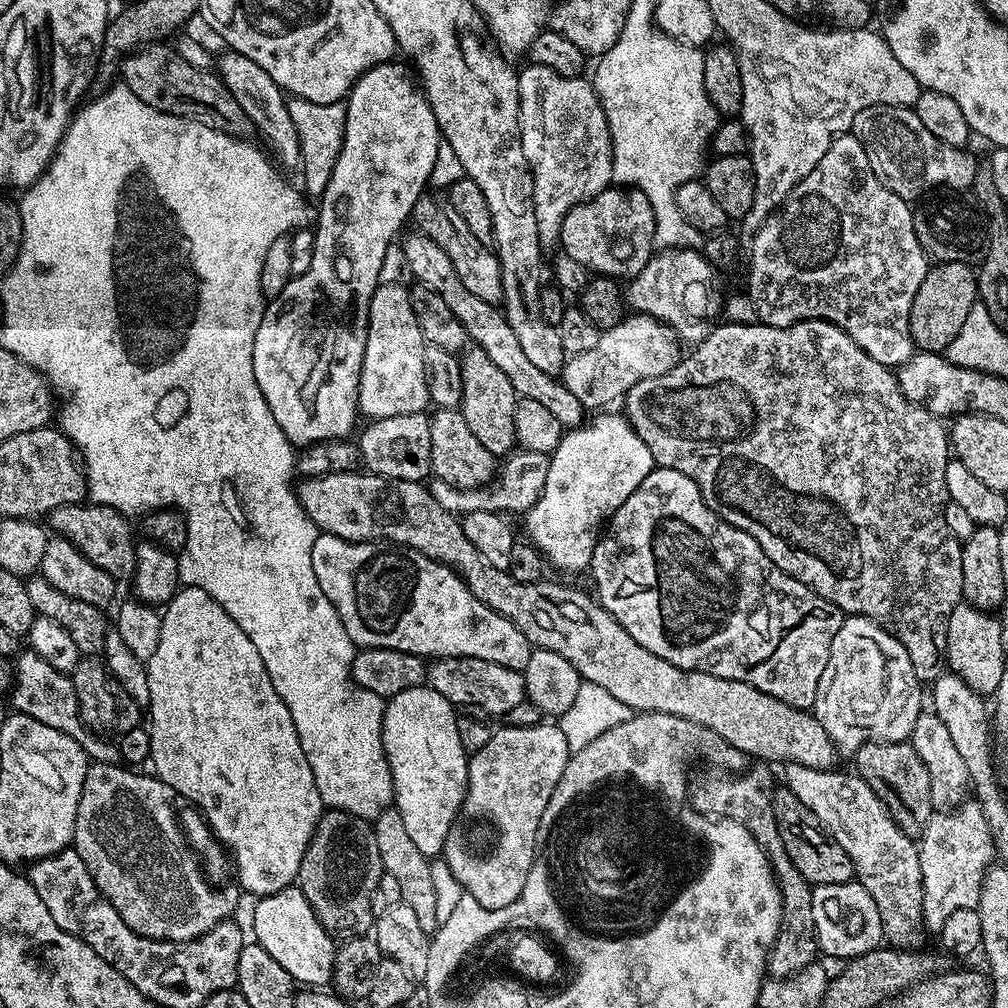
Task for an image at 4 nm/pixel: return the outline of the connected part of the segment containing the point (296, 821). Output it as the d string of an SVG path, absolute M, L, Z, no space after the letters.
M181 587L163 609L158 650L154 658L146 661L146 668L148 668L146 712L148 716L152 715L150 764L156 767L155 775L166 782L167 787L179 799L181 796L182 799L188 800L184 802L198 806L199 811L204 813L208 827L213 829L217 839L234 853L235 865L237 862L240 866L240 884L246 891L253 892L256 898L261 898L274 895L288 887L300 875L300 864L304 860L308 843L312 841L312 835L316 833L316 823L320 820L326 805L318 794L310 762L306 762L306 754L302 754L302 742L298 738L294 718L290 718L286 702L282 702L282 698L274 690L274 682L270 682L270 673L266 670L260 655L256 653L254 642L250 642L250 638L241 630L238 622L234 622L234 618L230 618L230 614L226 614L226 610L222 610L222 606L218 606L218 602L214 602L204 590Z

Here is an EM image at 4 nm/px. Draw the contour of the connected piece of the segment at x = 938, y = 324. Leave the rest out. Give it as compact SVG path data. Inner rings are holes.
M943 261L933 265L914 296L910 310L913 345L919 351L942 352L957 337L966 317L978 300L978 284L973 269L964 263Z

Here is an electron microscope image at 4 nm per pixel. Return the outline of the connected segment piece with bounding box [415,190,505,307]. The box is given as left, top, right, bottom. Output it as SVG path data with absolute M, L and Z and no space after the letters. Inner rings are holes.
M426 190L420 199L416 201L415 209L417 211L424 210L424 226L425 233L443 247L448 258L452 260L462 284L466 286L468 292L473 293L476 297L488 302L492 306L499 307L505 296L504 276L501 274L501 266L498 254L475 237L470 231L470 226L466 225L462 216L456 213L456 209L452 207L447 197L436 192Z

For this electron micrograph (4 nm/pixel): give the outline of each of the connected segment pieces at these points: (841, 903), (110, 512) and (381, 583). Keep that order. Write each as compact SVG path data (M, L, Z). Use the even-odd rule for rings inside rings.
M855 879L838 882L834 892L838 904L835 910L821 906L818 900L812 904L812 921L819 951L828 956L855 958L879 949L884 940L884 924L880 920L874 898L870 898L868 891Z
M84 502L79 504L63 504L48 512L46 519L48 519L49 526L56 531L53 533L57 537L71 542L91 564L98 566L98 570L102 570L106 576L113 576L117 582L124 582L135 571L137 545L135 543L132 544L132 532L128 529L129 521L121 513L114 511L113 508L89 506Z
M320 534L314 542L312 561L322 594L330 598L344 623L346 634L361 649L389 648L425 658L485 660L517 670L524 669L532 657L533 645L525 640L522 630L518 630L514 622L482 603L448 565L431 560L413 548L401 550L380 542L353 542Z

